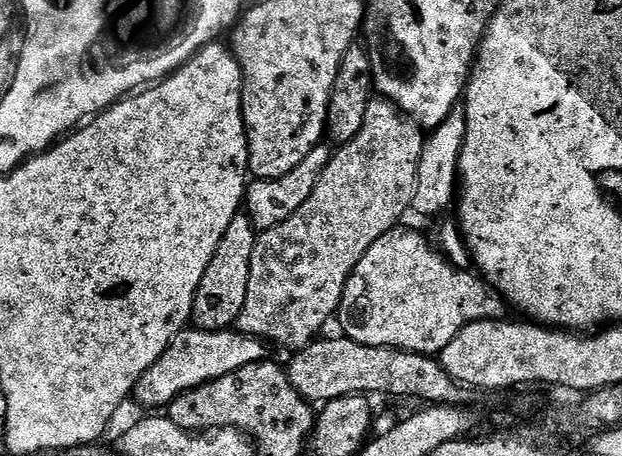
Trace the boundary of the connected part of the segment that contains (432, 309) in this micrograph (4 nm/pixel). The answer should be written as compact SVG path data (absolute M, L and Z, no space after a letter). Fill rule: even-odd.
M399 226L390 232L390 246L377 243L372 249L374 266L359 267L358 291L354 294L354 328L352 338L364 346L388 346L409 352L419 352L425 356L437 357L472 322L500 320L507 315L508 304L492 285L473 271L465 272L465 267L452 263L437 247L434 248L418 232Z

